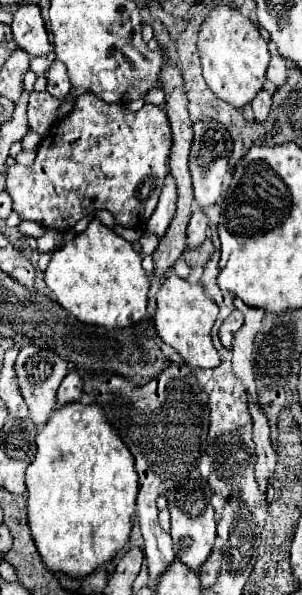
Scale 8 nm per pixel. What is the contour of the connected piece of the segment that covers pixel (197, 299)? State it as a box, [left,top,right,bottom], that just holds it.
[155,276,221,368]

